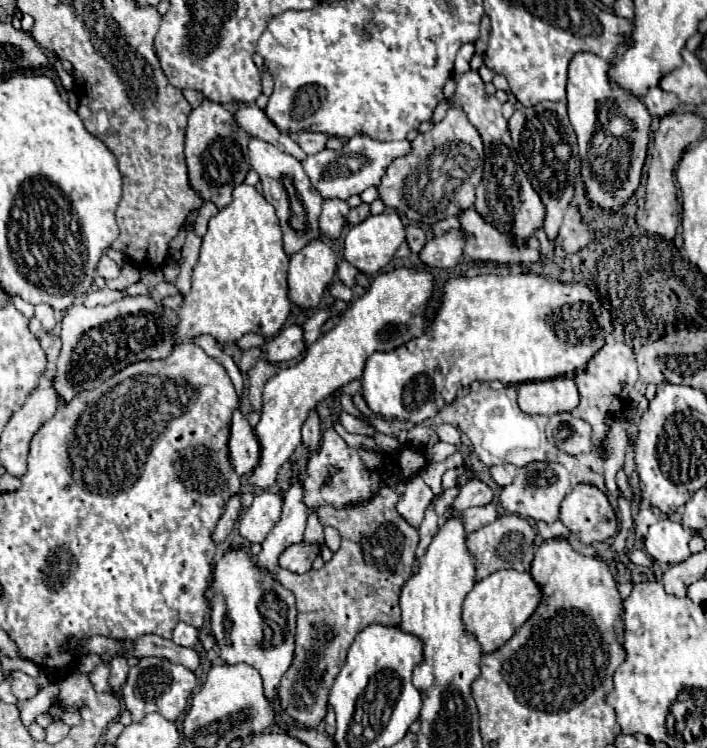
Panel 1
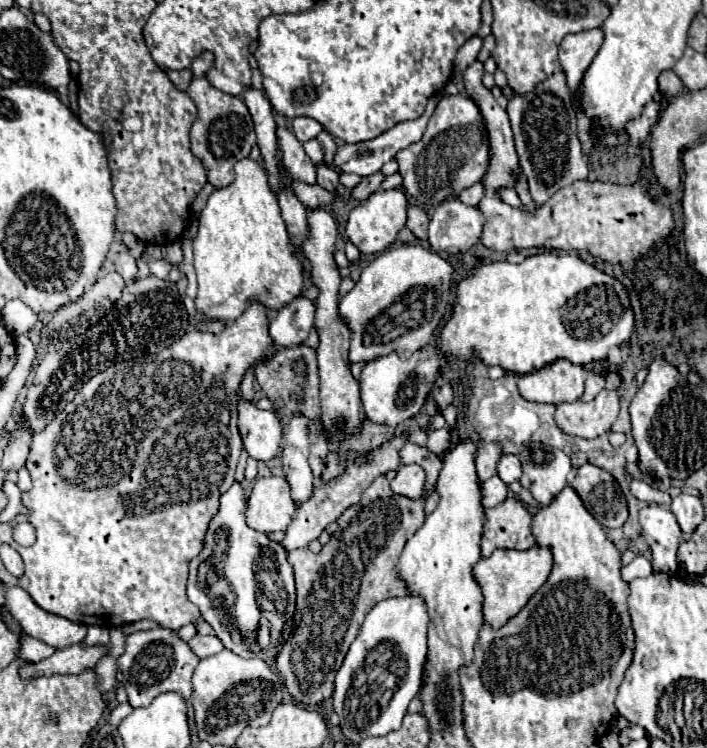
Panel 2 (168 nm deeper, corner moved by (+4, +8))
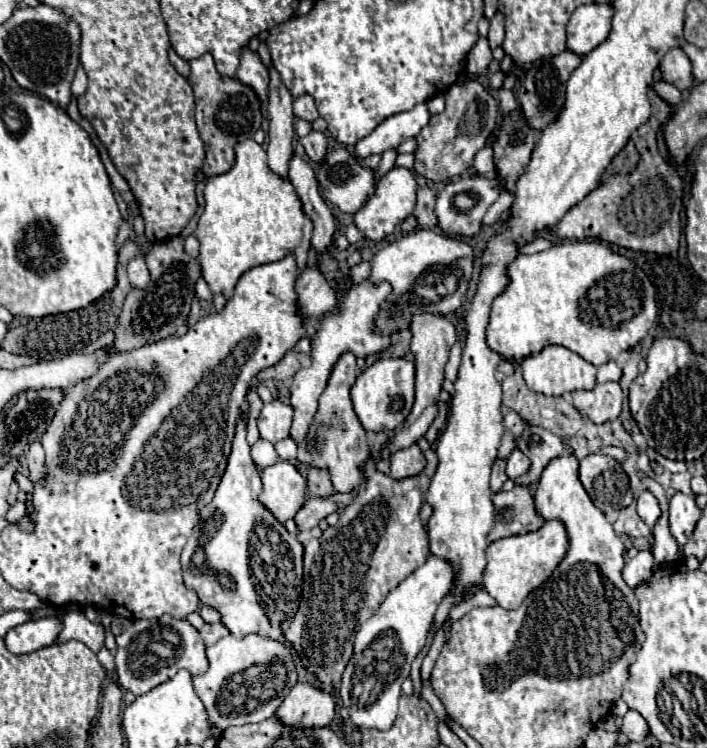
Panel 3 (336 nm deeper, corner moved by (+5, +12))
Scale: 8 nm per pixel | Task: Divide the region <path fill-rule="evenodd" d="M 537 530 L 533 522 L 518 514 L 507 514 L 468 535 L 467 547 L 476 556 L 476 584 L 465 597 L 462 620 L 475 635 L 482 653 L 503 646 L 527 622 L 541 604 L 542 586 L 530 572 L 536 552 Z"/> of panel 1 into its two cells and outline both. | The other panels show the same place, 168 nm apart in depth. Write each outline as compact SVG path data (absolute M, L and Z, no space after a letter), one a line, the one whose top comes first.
M507 514L497 518L495 522L486 524L468 535L467 547L472 555L476 556L476 581L483 580L496 572L496 570L512 569L519 572L530 571L531 563L536 552L536 542L538 540L537 530L533 522L518 514Z
M496 570L487 578L476 581L467 594L462 608L462 620L468 632L477 637L482 653L494 652L527 622L541 604L542 596L542 586L535 581L530 571Z

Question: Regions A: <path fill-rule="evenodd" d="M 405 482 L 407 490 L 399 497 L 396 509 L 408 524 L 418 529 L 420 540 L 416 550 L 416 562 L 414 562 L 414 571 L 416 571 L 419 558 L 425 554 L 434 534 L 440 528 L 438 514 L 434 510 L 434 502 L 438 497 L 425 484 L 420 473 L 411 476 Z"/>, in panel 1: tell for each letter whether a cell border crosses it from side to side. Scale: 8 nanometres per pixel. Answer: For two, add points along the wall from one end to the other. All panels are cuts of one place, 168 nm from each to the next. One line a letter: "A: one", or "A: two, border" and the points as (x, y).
A: two, border (434, 495), (426, 506), (423, 517), (417, 526), (418, 528)

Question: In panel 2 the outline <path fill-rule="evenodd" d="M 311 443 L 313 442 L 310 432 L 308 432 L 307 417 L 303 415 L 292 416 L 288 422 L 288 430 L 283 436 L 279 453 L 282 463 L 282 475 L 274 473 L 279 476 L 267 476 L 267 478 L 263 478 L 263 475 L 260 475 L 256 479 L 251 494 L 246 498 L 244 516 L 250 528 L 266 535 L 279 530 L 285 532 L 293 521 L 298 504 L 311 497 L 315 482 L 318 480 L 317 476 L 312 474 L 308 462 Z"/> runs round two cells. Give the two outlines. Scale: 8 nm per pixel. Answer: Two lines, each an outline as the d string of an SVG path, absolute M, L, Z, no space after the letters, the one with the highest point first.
M303 415L292 416L288 430L283 436L279 453L282 463L282 476L290 487L290 495L297 504L308 500L313 492L317 476L312 474L308 462L311 440L308 432L308 420Z
M279 473L274 474L279 476L267 476L267 478L263 478L263 475L260 475L256 479L251 494L246 498L244 513L247 525L253 530L266 535L279 530L285 532L293 521L293 516L298 508L298 504L293 502L291 498L290 487L285 477Z

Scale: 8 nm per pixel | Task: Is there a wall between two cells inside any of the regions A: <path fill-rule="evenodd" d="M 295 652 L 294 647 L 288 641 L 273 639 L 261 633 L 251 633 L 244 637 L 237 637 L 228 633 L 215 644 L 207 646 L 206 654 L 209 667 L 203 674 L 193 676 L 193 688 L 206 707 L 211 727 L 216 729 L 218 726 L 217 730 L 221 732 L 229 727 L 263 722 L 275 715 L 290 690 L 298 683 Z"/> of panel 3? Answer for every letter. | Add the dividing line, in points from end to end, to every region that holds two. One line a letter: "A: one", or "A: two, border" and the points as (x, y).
A: one

